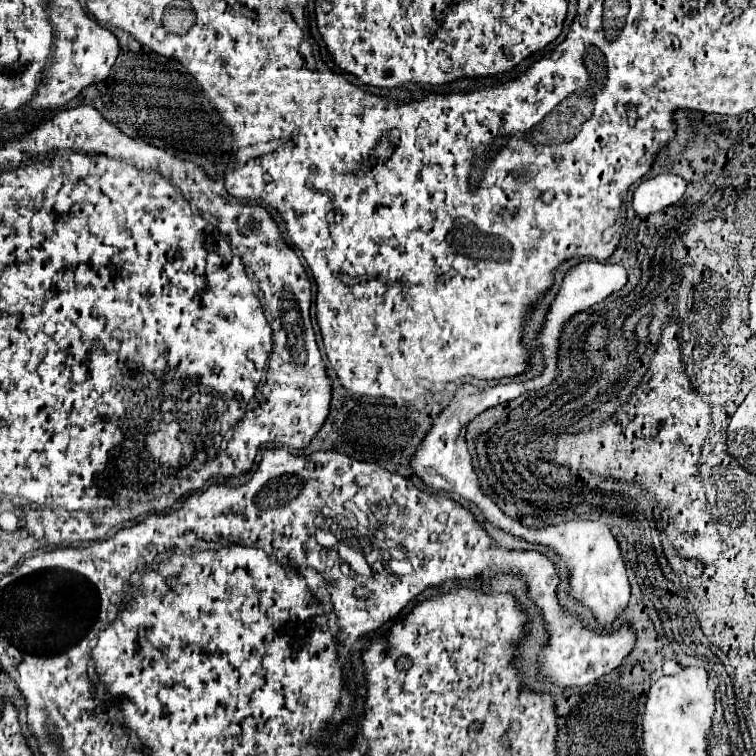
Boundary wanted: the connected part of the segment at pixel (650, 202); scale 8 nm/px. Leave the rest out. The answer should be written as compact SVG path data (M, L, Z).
M663 173L643 181L633 193L633 209L637 215L651 215L669 205L675 205L685 193L685 179Z

